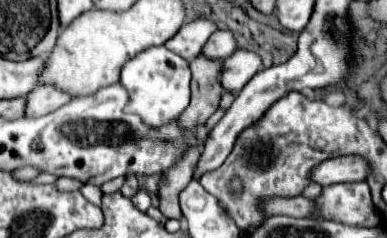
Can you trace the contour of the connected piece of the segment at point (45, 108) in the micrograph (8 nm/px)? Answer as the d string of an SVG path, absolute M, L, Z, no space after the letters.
M53 84L49 86L39 86L37 90L33 90L33 94L27 96L27 114L25 116L43 116L49 114L61 106L65 106L67 102L71 102L73 96Z

